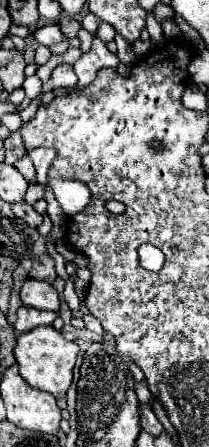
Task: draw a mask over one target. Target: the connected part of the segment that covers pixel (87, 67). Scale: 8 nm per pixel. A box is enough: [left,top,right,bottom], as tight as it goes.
[73,37,119,89]

